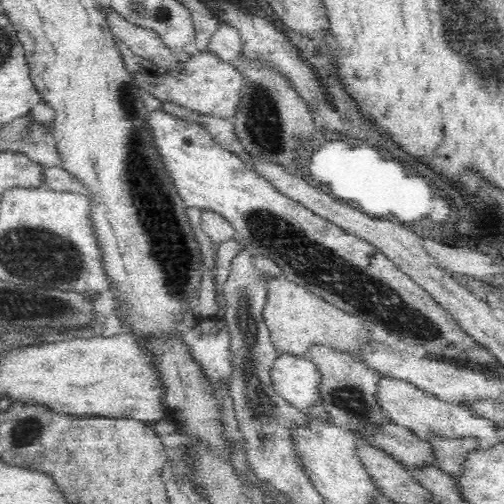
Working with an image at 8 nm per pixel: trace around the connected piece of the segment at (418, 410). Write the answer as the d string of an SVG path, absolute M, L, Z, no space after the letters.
M379 374L377 390L375 392L376 406L384 412L390 421L406 427L418 438L426 441L430 434L443 434L444 436L475 436L483 444L494 446L502 442L495 434L498 426L490 421L474 415L467 408L456 403L449 403L426 393L411 382L400 380L389 375Z

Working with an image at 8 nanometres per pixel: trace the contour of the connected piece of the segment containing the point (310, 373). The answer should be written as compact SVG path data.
M285 352L274 356L270 364L270 384L275 393L300 412L319 404L314 394L318 373L307 356Z

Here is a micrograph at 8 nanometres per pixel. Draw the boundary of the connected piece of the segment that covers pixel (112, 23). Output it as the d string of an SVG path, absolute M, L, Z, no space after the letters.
M104 7L106 25L117 40L125 42L138 57L147 57L163 67L172 67L176 56L154 30L136 26L128 22L115 8Z

